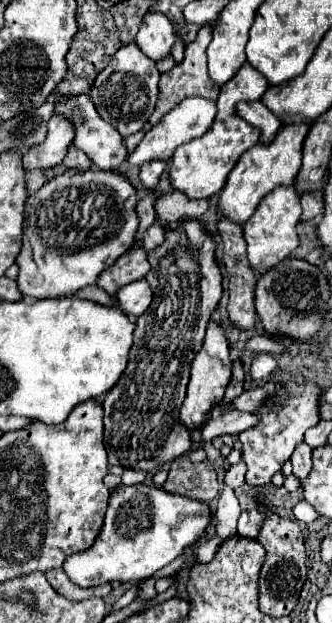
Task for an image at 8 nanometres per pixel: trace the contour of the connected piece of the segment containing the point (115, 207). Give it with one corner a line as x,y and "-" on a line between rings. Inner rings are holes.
67,170
41,186
25,204
17,284
23,296
63,298
95,284
99,274
135,244
137,190
117,172

